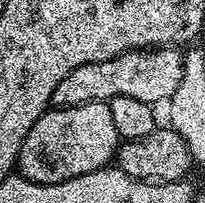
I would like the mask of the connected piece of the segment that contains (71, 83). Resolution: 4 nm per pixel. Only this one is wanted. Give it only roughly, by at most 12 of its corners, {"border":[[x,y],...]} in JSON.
{"border":[[182,50],[126,51],[80,65],[50,106],[109,101],[159,105],[181,85]]}

